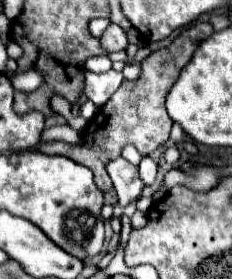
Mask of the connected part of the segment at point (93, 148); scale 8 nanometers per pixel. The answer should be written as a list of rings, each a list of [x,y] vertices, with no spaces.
[[[200,21],[198,25],[184,29],[182,35],[170,45],[170,49],[160,49],[152,53],[148,59],[142,61],[142,75],[138,81],[124,81],[120,89],[112,95],[112,99],[100,107],[96,117],[90,121],[86,131],[82,133],[82,143],[80,145],[68,145],[68,143],[40,143],[38,151],[46,155],[62,155],[68,157],[94,173],[94,183],[102,189],[108,191],[112,189],[112,181],[106,173],[106,163],[120,157],[120,149],[128,143],[132,143],[140,155],[152,155],[162,143],[168,141],[172,119],[166,113],[164,101],[178,79],[180,71],[184,65],[192,59],[198,43],[214,33],[212,25],[208,21]]]

